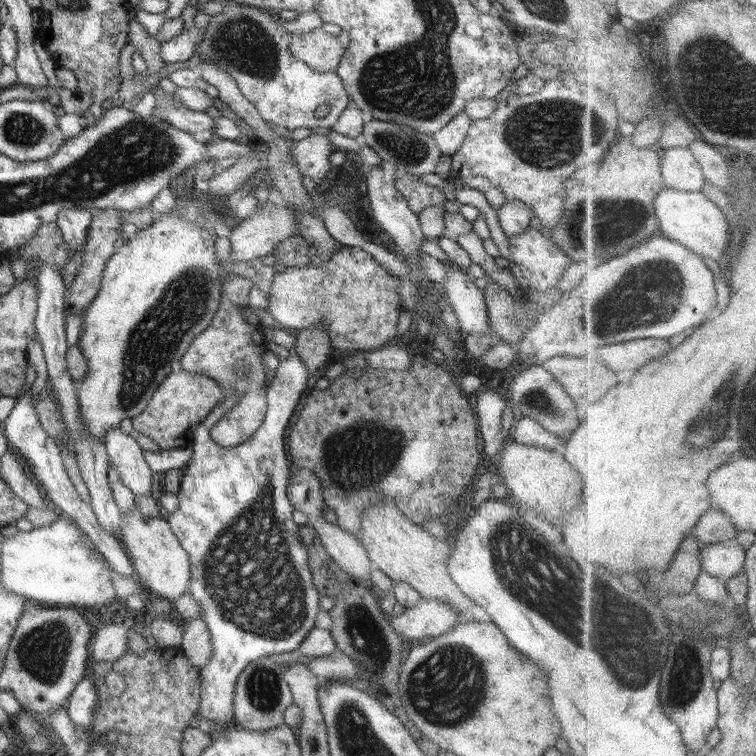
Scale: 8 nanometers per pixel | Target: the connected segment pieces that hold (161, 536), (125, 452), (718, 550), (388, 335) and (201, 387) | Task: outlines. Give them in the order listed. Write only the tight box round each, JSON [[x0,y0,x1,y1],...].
[[118,506,191,602],[103,427,156,498],[703,538,748,582],[266,246,400,357],[131,369,223,450]]

